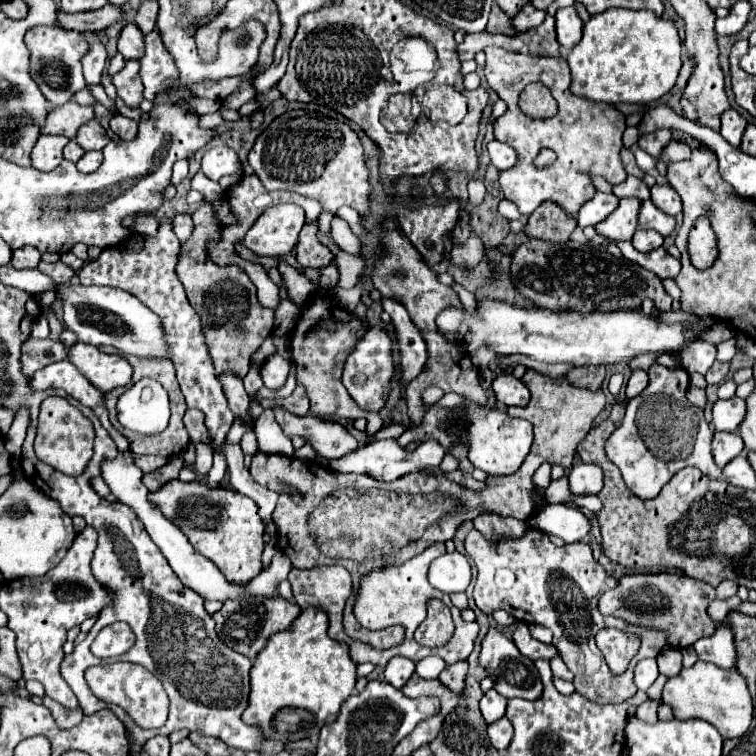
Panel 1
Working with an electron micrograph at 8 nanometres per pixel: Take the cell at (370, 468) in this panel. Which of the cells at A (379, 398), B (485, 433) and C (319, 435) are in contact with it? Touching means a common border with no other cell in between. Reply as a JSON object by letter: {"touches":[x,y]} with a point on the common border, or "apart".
{"A":"apart","B":{"touches":[435,441]},"C":{"touches":[346,454]}}

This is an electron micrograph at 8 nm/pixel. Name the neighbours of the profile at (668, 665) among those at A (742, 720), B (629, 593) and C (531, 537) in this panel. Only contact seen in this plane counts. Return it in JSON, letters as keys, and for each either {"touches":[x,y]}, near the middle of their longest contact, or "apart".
{"A":{"touches":[676,674]},"B":{"touches":[673,647]},"C":{"touches":[661,650]}}

